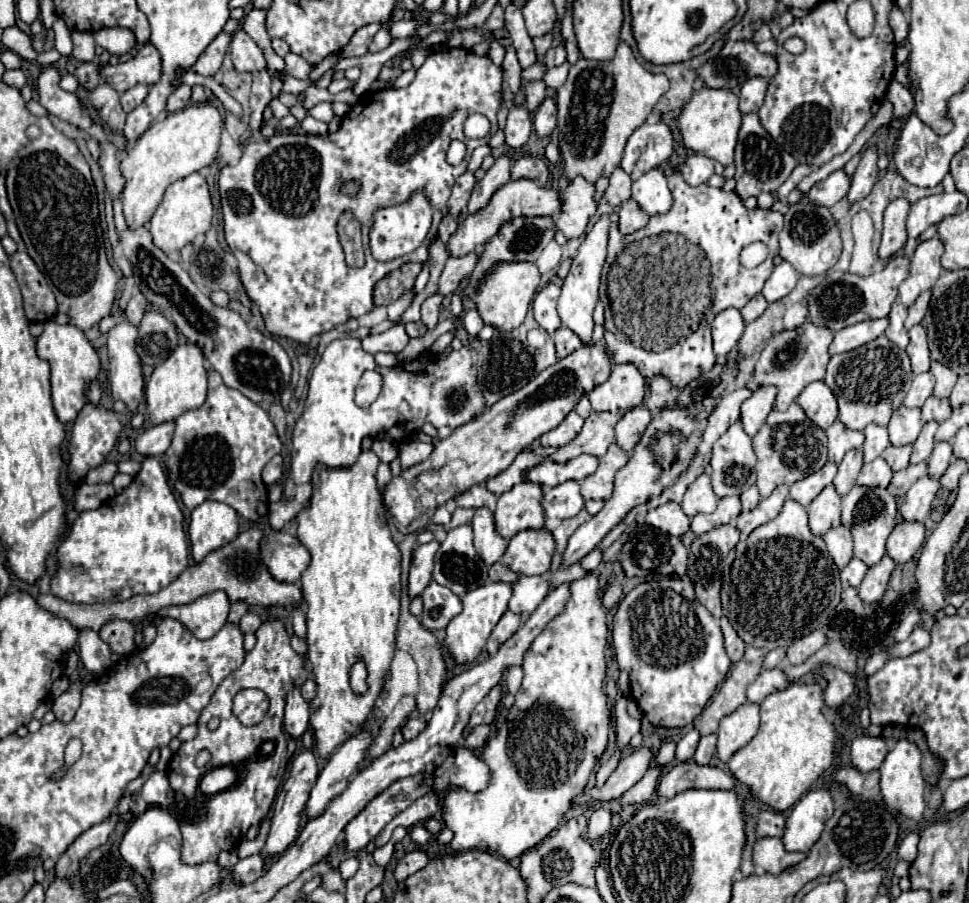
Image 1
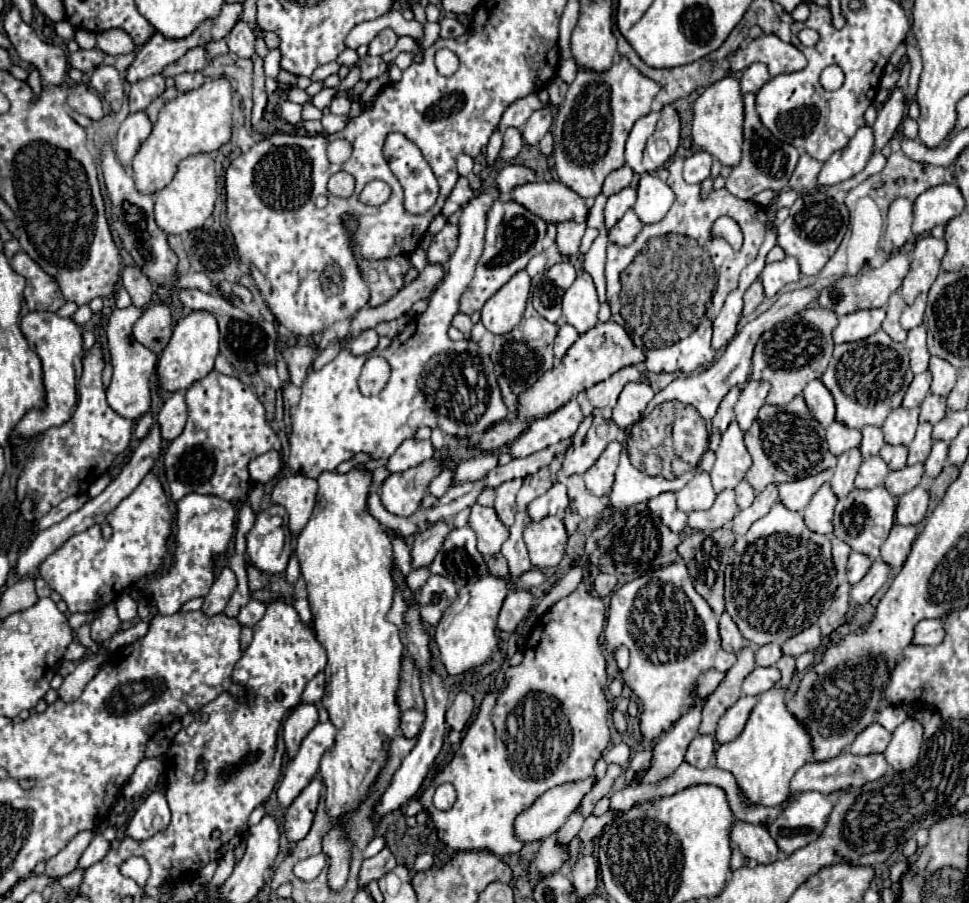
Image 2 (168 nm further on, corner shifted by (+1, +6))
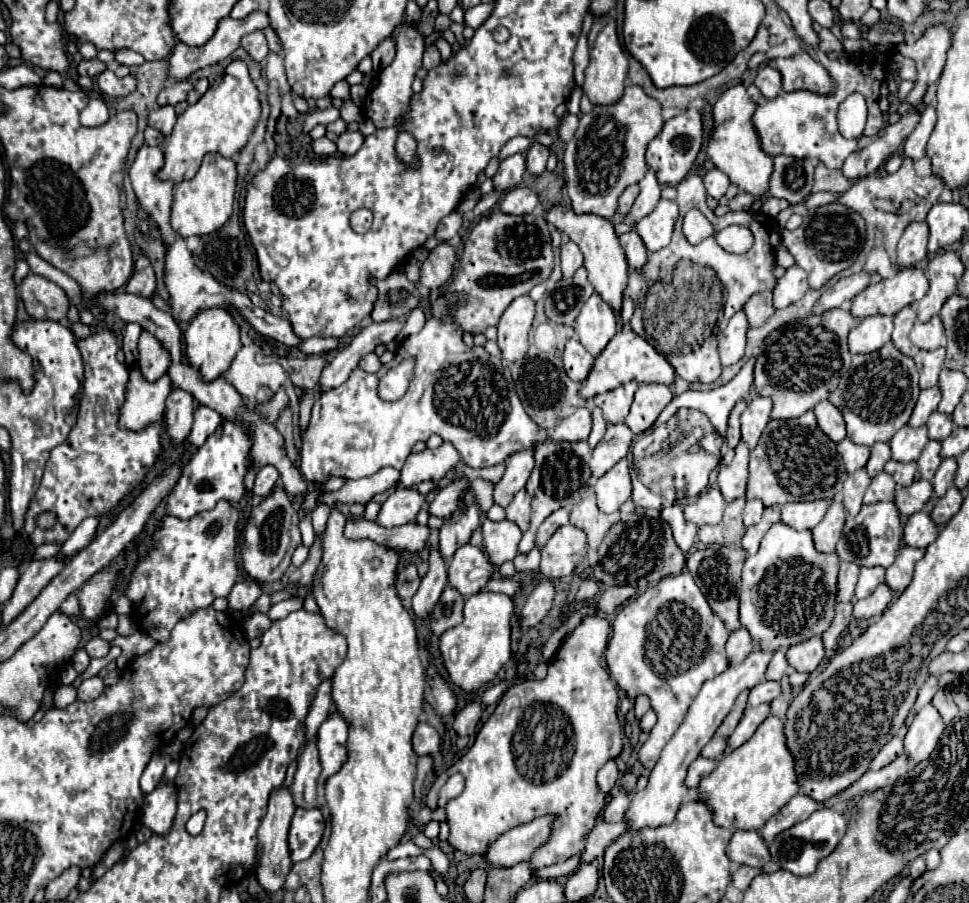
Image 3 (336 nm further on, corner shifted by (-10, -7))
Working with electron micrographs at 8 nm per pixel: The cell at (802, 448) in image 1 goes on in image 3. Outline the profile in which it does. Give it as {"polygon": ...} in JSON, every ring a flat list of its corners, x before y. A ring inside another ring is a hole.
{"polygon":[[809,410,793,420,771,420,767,424,759,444,751,450,745,498,759,498,765,506,833,500,843,490,845,476,847,470,843,466,841,454,837,452,837,444,821,432,815,414]]}

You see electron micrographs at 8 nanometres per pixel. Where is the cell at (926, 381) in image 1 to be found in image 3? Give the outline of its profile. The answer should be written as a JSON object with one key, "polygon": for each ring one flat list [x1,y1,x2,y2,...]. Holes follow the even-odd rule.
{"polygon":[[935,386,935,388,929,388,929,390,923,390,917,404,915,404,915,410,911,414,911,420,909,420,909,426,923,426,927,424,931,412,937,410,937,404,941,400,941,390]]}

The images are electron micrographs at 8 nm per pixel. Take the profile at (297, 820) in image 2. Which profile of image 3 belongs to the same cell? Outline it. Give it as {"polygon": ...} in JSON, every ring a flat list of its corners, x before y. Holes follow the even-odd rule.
{"polygon":[[297,808,289,828,289,854,293,862,307,860,319,846,323,836,325,820,319,808]]}

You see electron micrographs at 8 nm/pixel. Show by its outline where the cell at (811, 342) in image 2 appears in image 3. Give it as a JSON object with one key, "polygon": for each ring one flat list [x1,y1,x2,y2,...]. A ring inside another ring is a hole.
{"polygon":[[831,308,823,314,811,314,807,318,785,324,773,330,755,356,755,380,753,390,757,396,773,400,771,418,789,420,799,418,817,402,827,400,837,388,841,374,851,364,847,346,847,334,857,326,857,318,845,308]]}

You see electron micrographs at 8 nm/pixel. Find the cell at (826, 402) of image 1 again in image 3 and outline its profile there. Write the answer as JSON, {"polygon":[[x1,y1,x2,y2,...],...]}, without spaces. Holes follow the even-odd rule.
{"polygon":[[823,400,813,408,815,416,817,416,817,424,819,428,833,440,833,442,841,442,845,438,845,422,841,412,829,402]]}

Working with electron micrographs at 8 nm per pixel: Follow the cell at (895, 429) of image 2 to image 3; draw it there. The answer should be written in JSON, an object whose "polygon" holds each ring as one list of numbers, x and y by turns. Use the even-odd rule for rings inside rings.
{"polygon":[[903,426,889,442,891,446,891,458,899,462,913,462,921,456,921,450,929,442,927,438,927,426,911,428]]}

